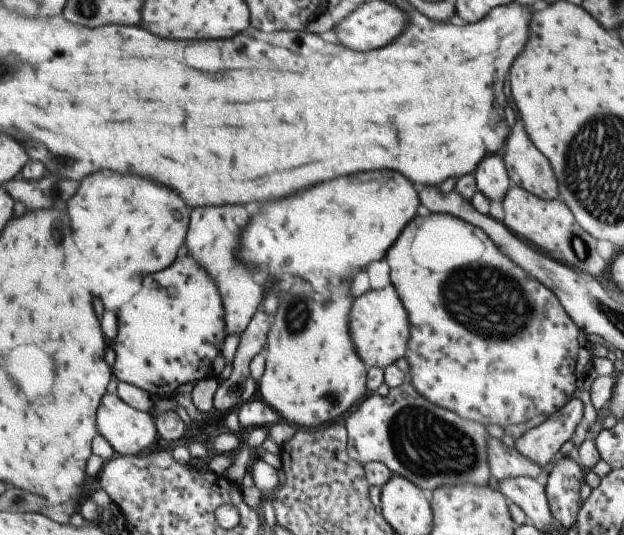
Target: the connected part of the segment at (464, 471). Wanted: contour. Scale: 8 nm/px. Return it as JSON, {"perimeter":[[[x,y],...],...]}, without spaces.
{"perimeter":[[[405,380],[401,385],[390,388],[387,395],[378,394],[365,397],[345,419],[347,455],[361,465],[369,462],[383,463],[392,474],[399,474],[420,490],[432,491],[437,486],[472,483],[487,486],[490,471],[486,462],[486,437],[484,427],[477,422],[459,417],[456,413],[443,409],[427,401]]]}

